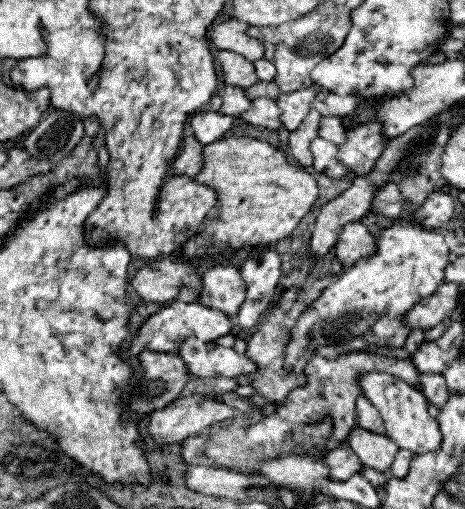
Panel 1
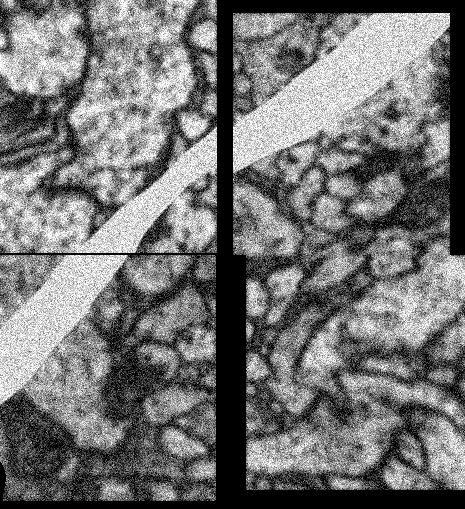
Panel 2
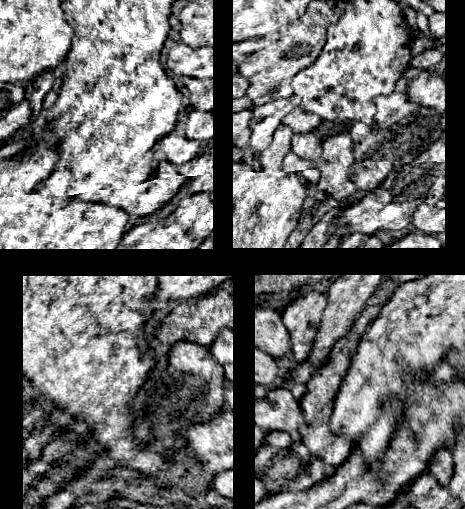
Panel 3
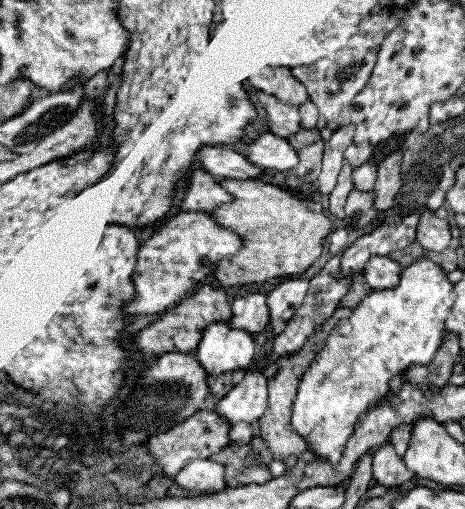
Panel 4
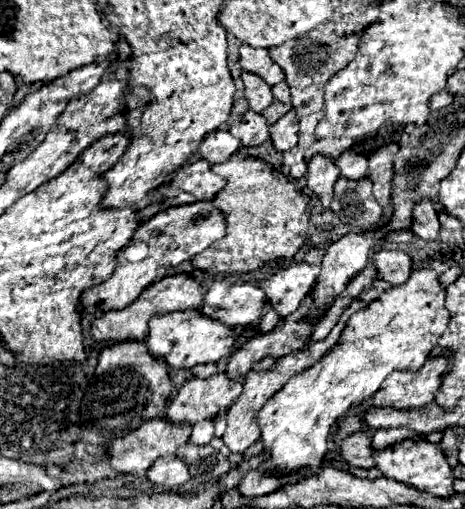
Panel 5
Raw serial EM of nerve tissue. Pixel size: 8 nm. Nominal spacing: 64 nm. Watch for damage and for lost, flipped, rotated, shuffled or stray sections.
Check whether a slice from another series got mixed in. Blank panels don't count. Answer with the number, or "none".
none

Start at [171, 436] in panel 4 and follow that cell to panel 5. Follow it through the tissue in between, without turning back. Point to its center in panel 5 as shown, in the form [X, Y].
[133, 456]

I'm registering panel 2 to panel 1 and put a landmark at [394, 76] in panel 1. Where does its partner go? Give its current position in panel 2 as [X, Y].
[402, 126]

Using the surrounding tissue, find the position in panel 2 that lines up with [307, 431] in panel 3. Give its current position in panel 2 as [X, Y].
[269, 385]

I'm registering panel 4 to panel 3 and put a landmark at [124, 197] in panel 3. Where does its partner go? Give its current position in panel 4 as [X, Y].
[128, 213]

